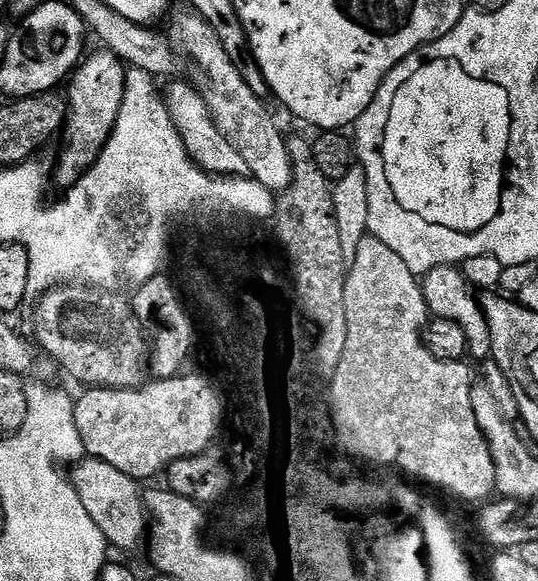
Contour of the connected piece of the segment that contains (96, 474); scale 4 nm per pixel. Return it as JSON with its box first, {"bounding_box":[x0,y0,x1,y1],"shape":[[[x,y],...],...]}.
{"bounding_box":[72,458,147,551],"shape":[[[83,458],[82,462],[73,464],[72,482],[80,501],[84,501],[84,509],[88,509],[88,517],[96,521],[100,533],[104,533],[107,544],[111,548],[119,547],[122,551],[134,551],[144,543],[144,527],[142,518],[147,518],[146,500],[143,488],[120,469],[112,469],[99,459]]]}

